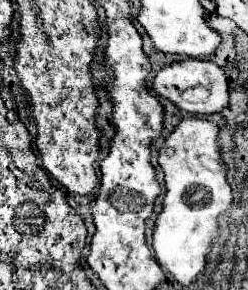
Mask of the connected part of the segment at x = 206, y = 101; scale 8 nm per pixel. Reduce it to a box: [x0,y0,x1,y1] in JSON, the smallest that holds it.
[151,60,229,114]

